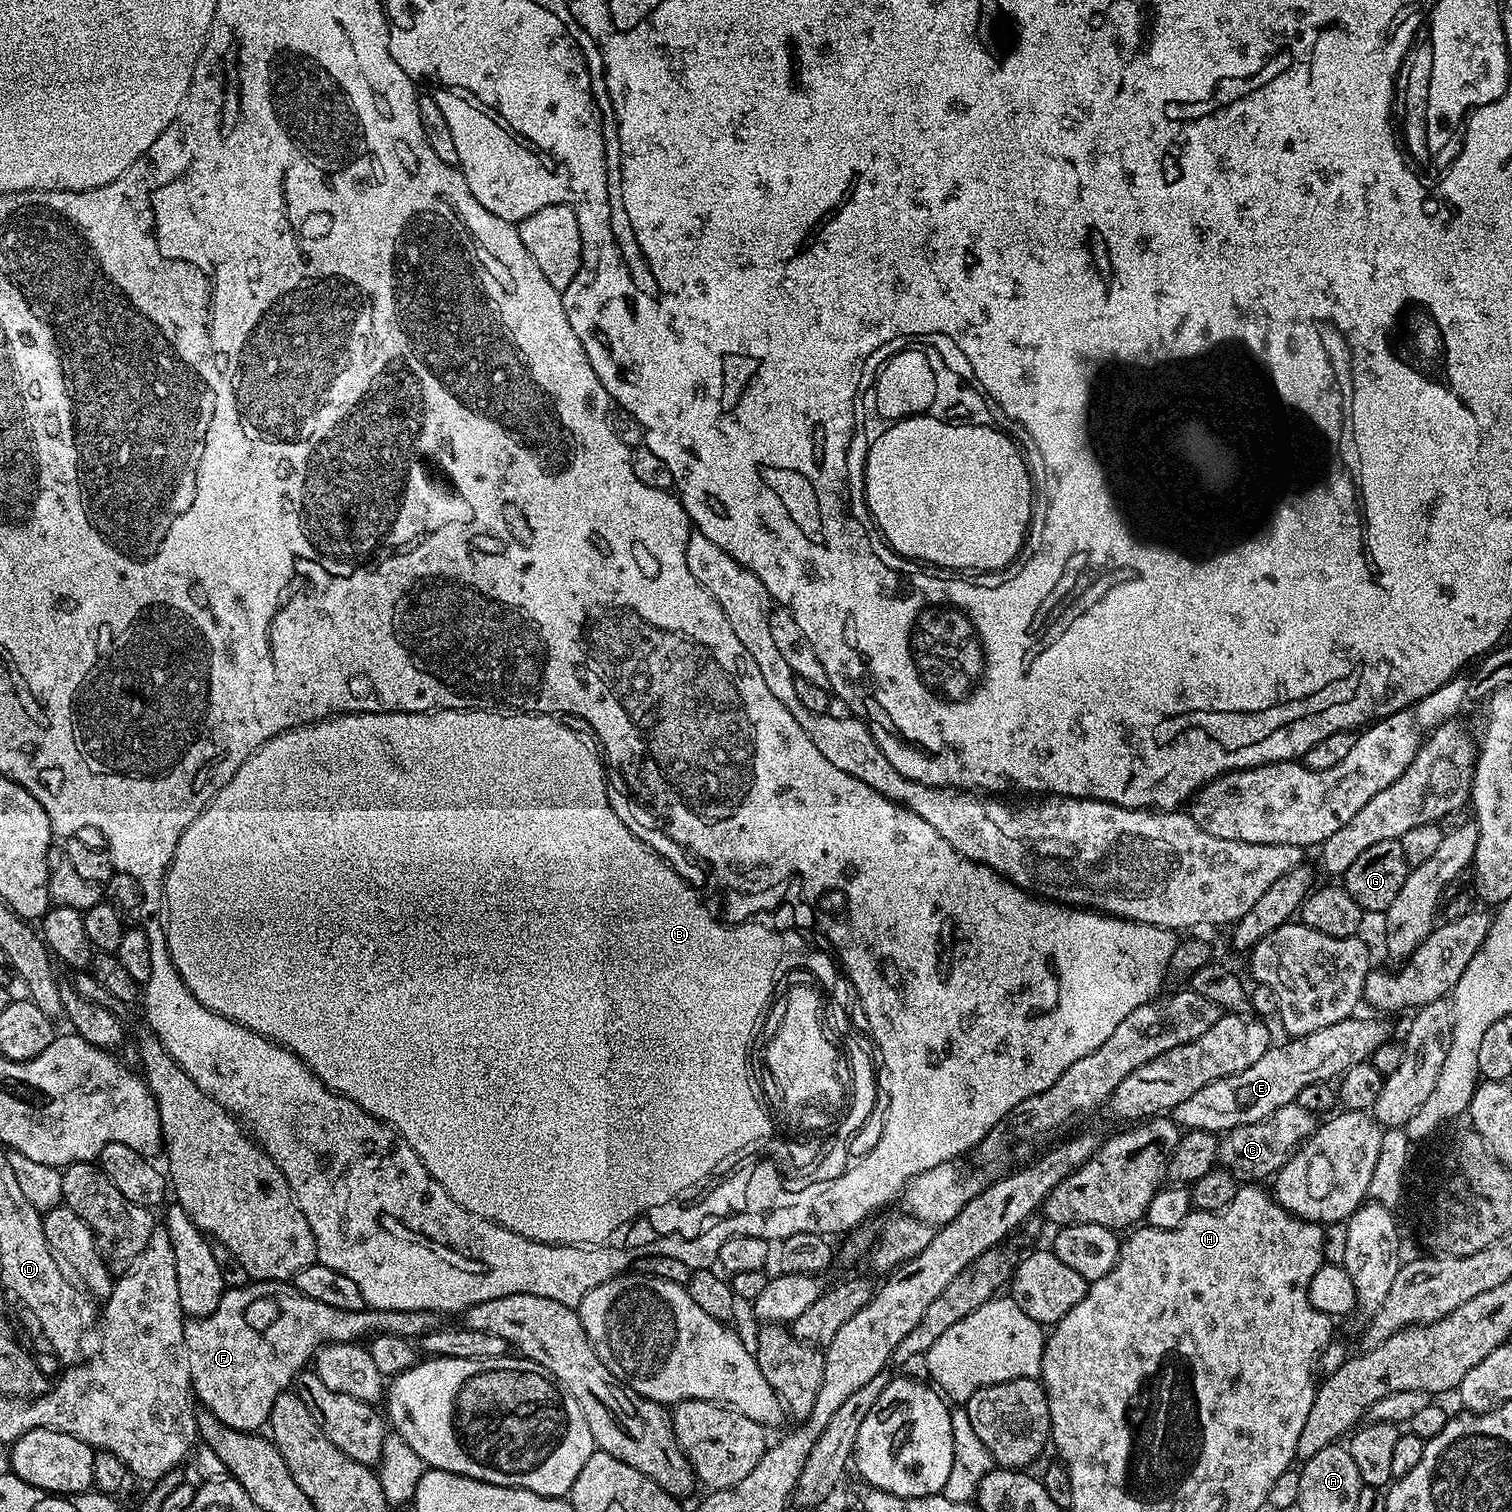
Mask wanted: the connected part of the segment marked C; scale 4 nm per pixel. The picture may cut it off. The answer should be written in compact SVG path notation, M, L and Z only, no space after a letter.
M1295 1102L1279 1108L1274 1114L1267 1116L1262 1122L1240 1124L1229 1132L1223 1133L1218 1140L1218 1160L1227 1168L1233 1177L1237 1176L1240 1182L1264 1182L1264 1179L1275 1177L1281 1166L1291 1158L1300 1147L1311 1138L1318 1127L1317 1113L1302 1110Z

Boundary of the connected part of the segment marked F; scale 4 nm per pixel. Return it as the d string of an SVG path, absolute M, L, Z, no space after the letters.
M257 1280L244 1288L225 1290L214 1314L189 1319L184 1325L184 1352L188 1356L195 1399L212 1412L218 1422L239 1432L259 1433L267 1425L276 1399L293 1387L296 1377L313 1363L316 1353L325 1344L351 1344L374 1336L421 1338L439 1329L440 1320L434 1312L399 1312L367 1306L362 1310L334 1310L334 1306L306 1298L295 1283Z

